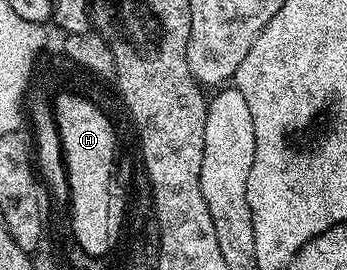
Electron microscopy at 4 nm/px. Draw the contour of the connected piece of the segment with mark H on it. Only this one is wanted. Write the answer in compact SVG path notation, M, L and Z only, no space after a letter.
M63 92L54 97L53 109L60 146L69 161L71 188L75 188L75 232L83 240L87 252L103 252L111 236L111 213L113 197L107 185L109 155L117 150L115 128L111 120L91 100L75 92Z

